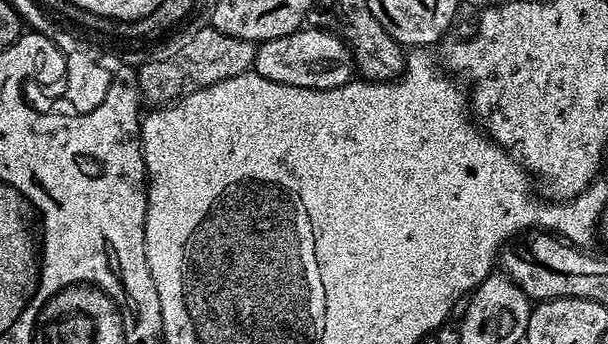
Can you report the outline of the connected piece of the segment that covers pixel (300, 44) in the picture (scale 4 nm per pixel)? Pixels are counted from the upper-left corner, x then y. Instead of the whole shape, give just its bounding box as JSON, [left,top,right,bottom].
[253,26,356,90]

